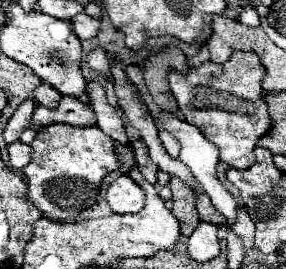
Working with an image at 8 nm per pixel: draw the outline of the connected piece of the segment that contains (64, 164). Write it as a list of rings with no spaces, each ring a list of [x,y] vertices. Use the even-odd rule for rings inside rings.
[[[51,124],[37,132],[31,142],[33,158],[23,168],[29,186],[29,202],[37,206],[49,220],[71,222],[79,212],[89,208],[99,192],[103,176],[119,166],[113,140],[97,126],[73,128],[67,124]]]

